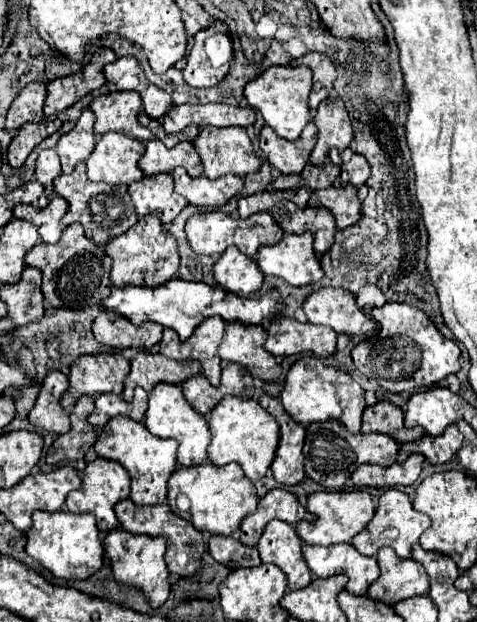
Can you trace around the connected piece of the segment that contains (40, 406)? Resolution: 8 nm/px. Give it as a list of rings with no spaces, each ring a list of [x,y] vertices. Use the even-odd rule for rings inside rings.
[[[52,370],[46,374],[36,404],[28,414],[32,426],[52,434],[64,434],[66,430],[70,430],[70,418],[66,410],[60,406],[60,396],[66,392],[66,388],[68,378],[62,372]]]

